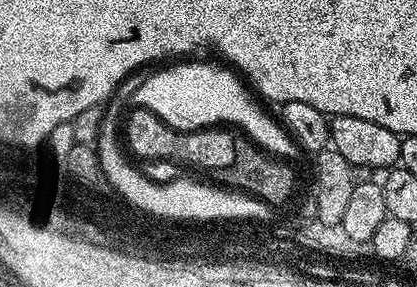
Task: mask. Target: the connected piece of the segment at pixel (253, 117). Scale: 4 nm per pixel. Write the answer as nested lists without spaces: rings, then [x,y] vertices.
[[[179,64],[147,77],[133,94],[136,107],[153,111],[175,130],[200,130],[212,126],[239,127],[256,146],[284,159],[300,157],[295,139],[282,123],[269,116],[244,81],[228,67]]]

